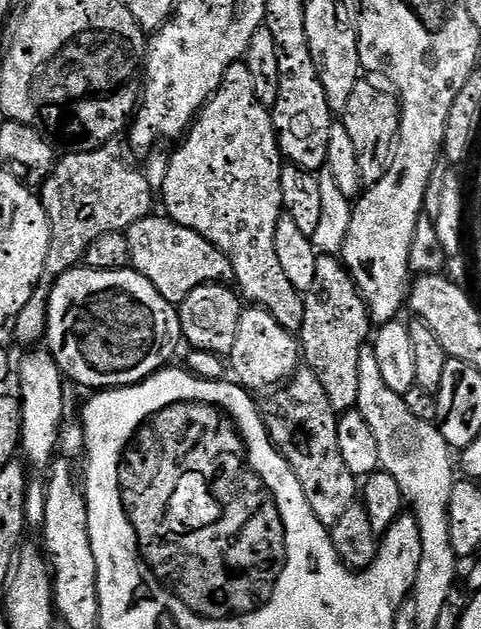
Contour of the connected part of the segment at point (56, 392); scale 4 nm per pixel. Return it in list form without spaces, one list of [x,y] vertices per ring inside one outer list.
[[[28,349],[18,359],[18,379],[20,375],[20,446],[23,458],[33,472],[47,472],[57,458],[56,446],[60,443],[60,426],[66,422],[64,413],[64,388],[66,376],[61,371],[58,361],[54,361],[51,351],[47,349]]]

